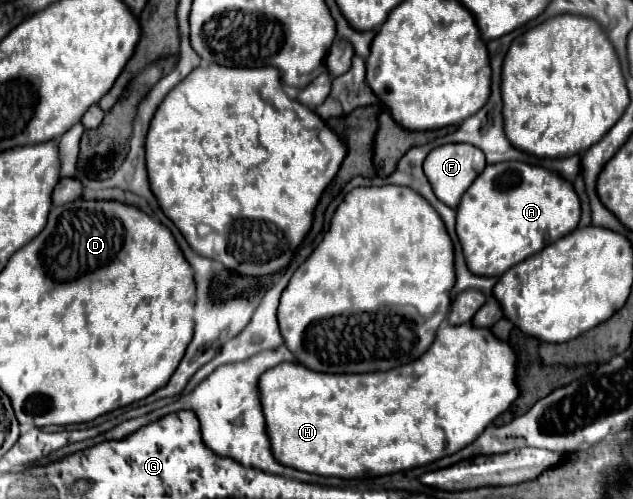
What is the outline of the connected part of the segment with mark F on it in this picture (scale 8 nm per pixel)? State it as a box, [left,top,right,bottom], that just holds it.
[423,143,485,209]

